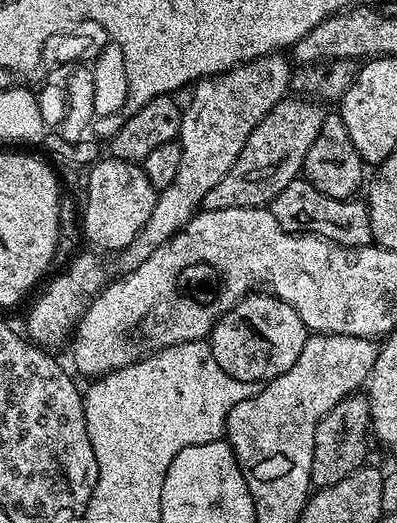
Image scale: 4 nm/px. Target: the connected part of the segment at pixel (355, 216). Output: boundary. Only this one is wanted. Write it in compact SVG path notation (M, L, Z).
M305 178L288 182L288 186L284 186L280 194L276 194L276 198L270 201L268 207L285 232L302 234L309 230L313 235L329 240L331 244L340 244L351 250L369 245L374 239L370 211L361 199L332 198L316 190L316 186L312 186Z

